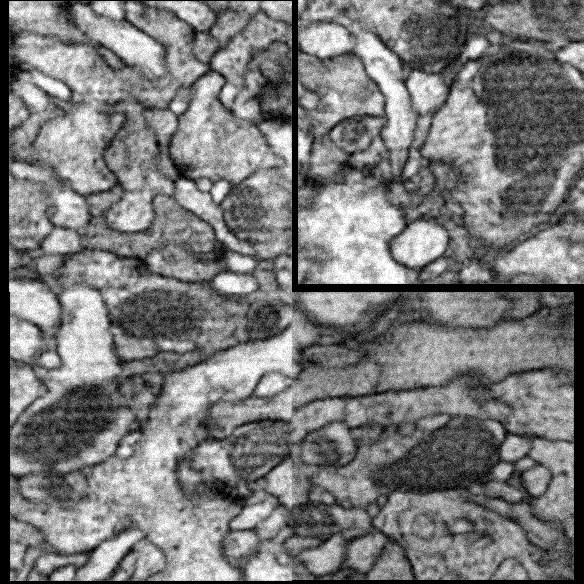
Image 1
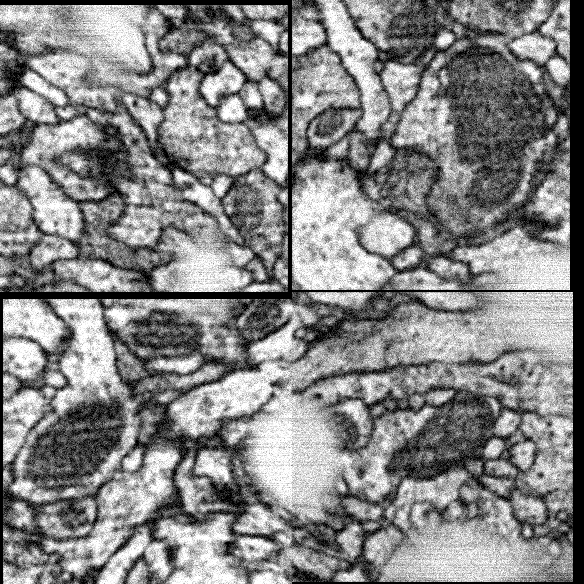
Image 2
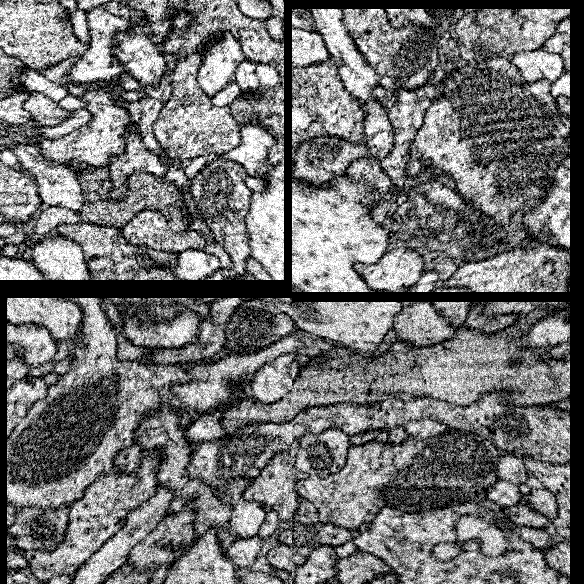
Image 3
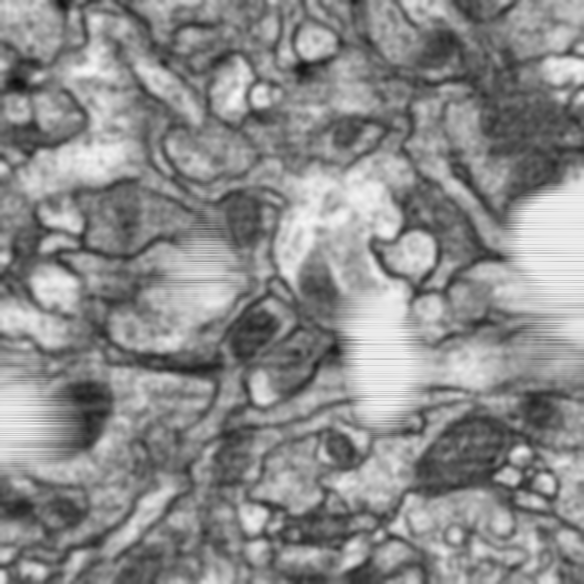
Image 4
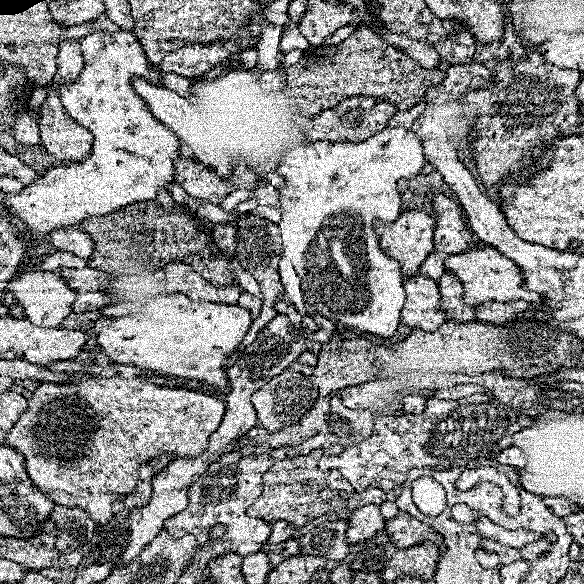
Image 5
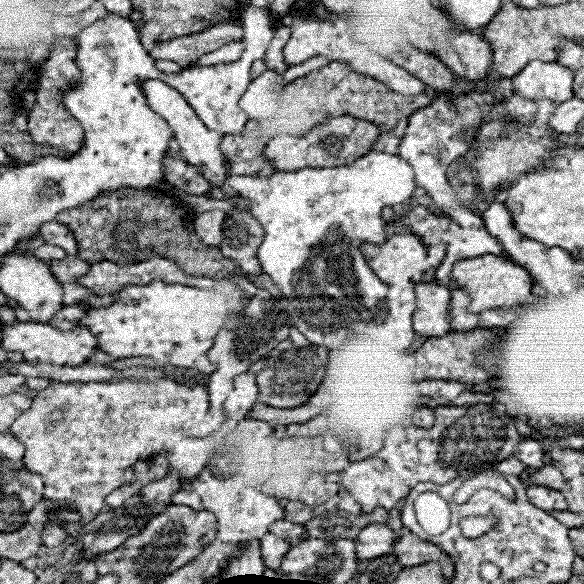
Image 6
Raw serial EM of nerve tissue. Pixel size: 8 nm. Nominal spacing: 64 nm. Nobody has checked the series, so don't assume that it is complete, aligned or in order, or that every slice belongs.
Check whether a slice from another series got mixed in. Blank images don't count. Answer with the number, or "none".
none

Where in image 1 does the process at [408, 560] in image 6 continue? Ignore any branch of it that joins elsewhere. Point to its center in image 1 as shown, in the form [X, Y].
[359, 554]

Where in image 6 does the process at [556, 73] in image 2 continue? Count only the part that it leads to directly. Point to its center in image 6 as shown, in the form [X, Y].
[564, 121]

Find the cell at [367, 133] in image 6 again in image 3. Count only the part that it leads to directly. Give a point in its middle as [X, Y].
[317, 162]

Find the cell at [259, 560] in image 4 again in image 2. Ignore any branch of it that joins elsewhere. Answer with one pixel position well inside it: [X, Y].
[254, 549]

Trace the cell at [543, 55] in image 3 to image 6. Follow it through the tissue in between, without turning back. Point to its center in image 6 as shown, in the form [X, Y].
[539, 81]

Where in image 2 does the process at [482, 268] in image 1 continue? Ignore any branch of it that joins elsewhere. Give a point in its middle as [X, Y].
[444, 268]

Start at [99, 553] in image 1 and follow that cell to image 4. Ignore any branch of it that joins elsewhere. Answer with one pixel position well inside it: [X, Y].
[151, 507]

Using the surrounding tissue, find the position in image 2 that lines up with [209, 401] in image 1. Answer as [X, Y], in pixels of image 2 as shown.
[210, 416]

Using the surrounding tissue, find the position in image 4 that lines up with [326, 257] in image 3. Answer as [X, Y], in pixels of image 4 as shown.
[351, 239]

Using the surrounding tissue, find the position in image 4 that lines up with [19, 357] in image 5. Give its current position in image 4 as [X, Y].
[35, 348]

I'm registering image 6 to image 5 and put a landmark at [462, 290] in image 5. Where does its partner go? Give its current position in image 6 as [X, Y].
[475, 296]

